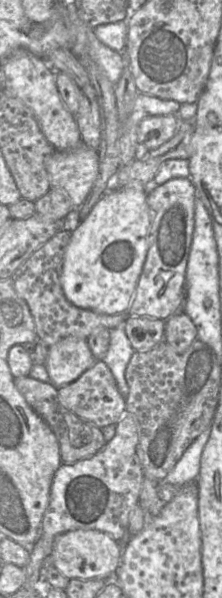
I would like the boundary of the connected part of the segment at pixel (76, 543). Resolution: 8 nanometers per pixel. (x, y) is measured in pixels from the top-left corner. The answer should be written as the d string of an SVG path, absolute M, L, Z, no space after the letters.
M77 529L56 537L52 549L52 562L68 579L111 579L121 562L121 543L98 530Z

